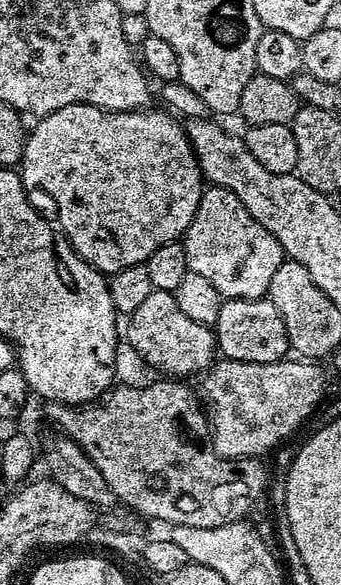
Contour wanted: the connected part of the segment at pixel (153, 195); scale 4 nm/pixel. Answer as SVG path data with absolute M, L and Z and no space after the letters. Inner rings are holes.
M70 105L38 118L34 122L35 130L32 128L26 134L21 162L23 184L27 186L28 190L40 189L41 192L48 193L55 200L55 209L59 212L60 222L58 221L58 224L61 229L61 224L63 224L64 230L62 229L62 232L71 242L75 252L84 259L92 256L90 254L92 245L93 248L99 249L101 256L116 261L116 266L142 266L147 258L153 255L153 251L157 251L157 247L161 247L170 241L179 241L186 234L187 228L193 223L196 213L199 212L199 203L202 201L205 192L205 178L199 168L199 161L195 158L195 153L191 149L191 138L187 136L186 128L182 124L179 126L178 123L180 124L180 122L170 112L164 111L162 108L159 108L160 110L151 108L116 111L102 109L96 105Z

